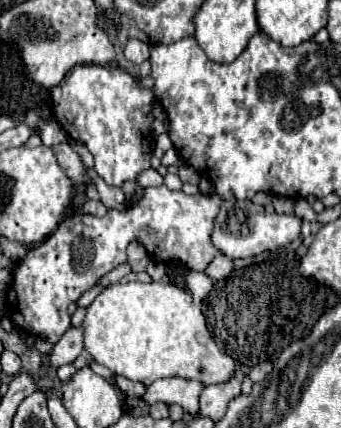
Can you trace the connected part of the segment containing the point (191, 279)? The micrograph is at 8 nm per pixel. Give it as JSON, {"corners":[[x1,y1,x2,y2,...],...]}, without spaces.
{"corners":[[189,271,189,273,185,275,185,283,187,283,187,287,191,289,191,293,193,293,193,297,195,297,197,301,205,299,207,293,213,289,211,277,205,275,205,273,199,273,199,271]]}

